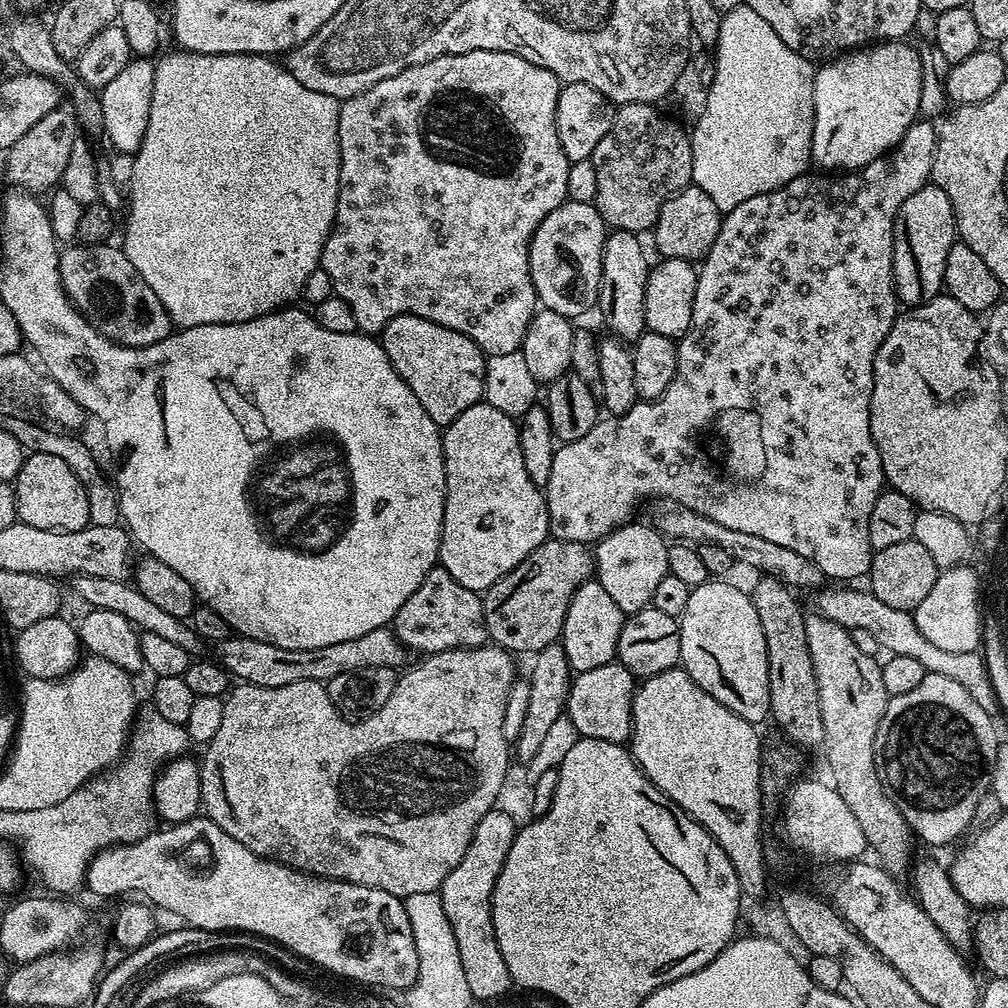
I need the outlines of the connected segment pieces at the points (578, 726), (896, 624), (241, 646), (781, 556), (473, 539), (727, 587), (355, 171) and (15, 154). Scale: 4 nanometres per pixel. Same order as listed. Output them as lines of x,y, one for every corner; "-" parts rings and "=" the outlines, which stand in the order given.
619,662
575,673
568,686
566,715
574,722
577,737
624,744
632,734
632,697
637,687
632,672
=
856,586
821,587
815,593
815,596
817,595
815,611
826,620
838,622
848,631
854,629
868,631
873,638
878,638
885,653
914,658
922,662
925,673
933,672
946,678
954,678
954,682
958,682
958,686
962,686
962,690
966,690
966,694
970,694
970,698
974,698
974,702
978,702
982,710
990,714
997,711
996,696
988,677
987,662
979,651
941,650
939,646
934,646
934,642
922,638
922,630
918,630
916,617
912,612
894,610
894,606
886,606
886,602
880,601
871,590
863,591
859,592
=
388,626
370,630
370,634
362,634
362,638
350,638
350,642
333,642
330,646
314,650
286,650
282,646
239,634
229,635
228,639
219,641
215,648
215,659
228,671
229,677
242,684
267,688
290,686
293,682
327,685
329,680
338,678
338,674
350,674
350,670
366,670
374,666
400,670
409,663
410,657
409,649
400,643
395,631
=
661,499
653,504
656,505
652,508
650,523
669,541
687,542
693,546
702,544
722,546
722,550
726,550
726,554
730,554
737,565
745,564
746,567
758,572
756,574
780,580
792,590
799,590
798,588
816,590
825,583
824,572
818,570
818,566
814,566
810,558
802,558
802,554
797,554
795,550
777,546
774,542
769,542
766,538
757,538
754,534
742,534
742,530
730,530
722,526
722,522
714,522
714,518
706,518
673,500
=
481,402
470,406
470,410
462,410
455,422
443,429
442,435
446,490
438,564
454,577
454,582
462,582
466,590
483,594
490,586
494,586
494,582
498,582
498,578
510,574
518,562
522,562
531,552
538,550
544,540
549,539
548,504
544,501
541,485
534,483
530,474
526,474
520,430
513,417
=
709,578
704,584
692,589
690,602
686,602
686,610
679,616
680,622
680,664
688,671
690,678
706,690
726,710
734,710
738,718
746,718
746,722
760,726
771,713
770,682
767,680
767,648
763,637
762,623
754,610
754,602
747,591
735,588
724,578
=
474,50
473,52
463,52
453,56
439,56
430,62
415,64
390,78
382,78
382,82
370,86
362,94
351,96
349,100
341,103
340,113
338,114
338,146
340,147
338,206
336,207
336,217
332,223
332,229
326,238
324,249
320,255
320,268
322,272
328,275
328,280
332,283
331,291
340,296
342,302
346,302
346,306
350,306
350,310
354,313
354,322
361,333
380,334
394,318
399,316
421,316
430,322
446,326
450,330
458,330
462,334
466,334
466,338
473,340
480,347
485,357
510,354
520,350
522,342
526,338
528,324
531,322
533,314
538,311
534,282
530,278
530,242
534,238
534,230
538,230
538,226
542,226
542,218
546,218
546,214
550,214
550,210
558,210
558,206
568,199
566,174
568,173
569,162
566,154
562,154
562,142
558,140
558,126
556,125
556,107
558,106
558,94
561,87
561,80
554,74
550,74
550,70
542,70
542,66
534,66
534,62
526,62
526,58
518,58
518,54
499,52
498,50
=
61,106
54,109
46,118
34,122
14,146
7,149
8,156
8,180
17,189
41,194
47,188
52,188
61,183
66,170
66,162
70,159
70,149
81,135
81,127
76,121
76,115
67,107

